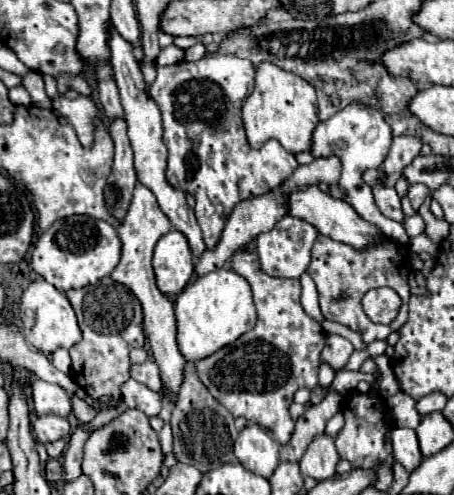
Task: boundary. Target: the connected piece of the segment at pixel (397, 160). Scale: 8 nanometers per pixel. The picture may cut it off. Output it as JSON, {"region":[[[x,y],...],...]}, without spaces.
{"region":[[[403,135],[393,139],[391,151],[383,161],[383,169],[387,173],[387,185],[395,185],[395,181],[401,177],[401,169],[405,169],[405,165],[409,165],[409,161],[413,161],[413,157],[419,155],[421,145],[423,143],[417,137]]]}

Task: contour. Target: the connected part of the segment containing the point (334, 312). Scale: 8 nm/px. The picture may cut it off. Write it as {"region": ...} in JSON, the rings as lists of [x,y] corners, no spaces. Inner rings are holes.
{"region":[[[319,235],[313,253],[311,253],[311,265],[307,273],[313,277],[317,291],[319,291],[319,303],[325,319],[337,321],[353,331],[359,331],[363,335],[365,343],[373,343],[377,339],[387,339],[389,333],[399,329],[407,321],[407,303],[409,303],[409,275],[411,275],[411,265],[409,265],[409,247],[395,243],[387,237],[383,237],[375,245],[367,245],[365,249],[357,251],[345,243],[337,243],[331,237]],[[375,287],[391,287],[403,301],[401,311],[397,319],[391,325],[379,325],[373,323],[361,309],[361,297]]]}

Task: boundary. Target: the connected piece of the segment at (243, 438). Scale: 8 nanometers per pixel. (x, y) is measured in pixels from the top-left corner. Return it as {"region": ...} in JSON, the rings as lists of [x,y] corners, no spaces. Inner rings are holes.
{"region":[[[247,425],[243,431],[239,431],[233,445],[233,453],[239,463],[265,479],[269,479],[279,465],[279,449],[281,445],[261,425]]]}

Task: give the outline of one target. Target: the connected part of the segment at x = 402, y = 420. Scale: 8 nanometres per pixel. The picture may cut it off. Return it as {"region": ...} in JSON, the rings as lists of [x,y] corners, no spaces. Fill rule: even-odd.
{"region":[[[395,393],[387,399],[387,405],[395,417],[397,427],[411,427],[415,429],[421,421],[421,415],[415,411],[415,399],[411,399],[407,393]]]}

